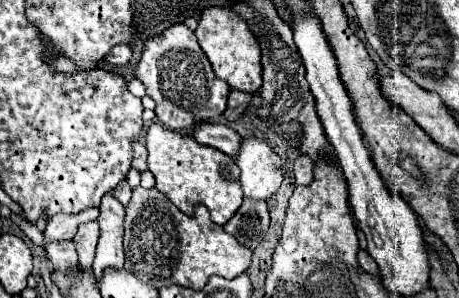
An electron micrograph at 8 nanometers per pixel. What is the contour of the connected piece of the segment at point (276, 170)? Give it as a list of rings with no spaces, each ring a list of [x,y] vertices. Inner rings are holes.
[[[244,139],[240,153],[234,157],[240,167],[240,183],[246,199],[268,201],[282,185],[282,159],[260,139]]]

